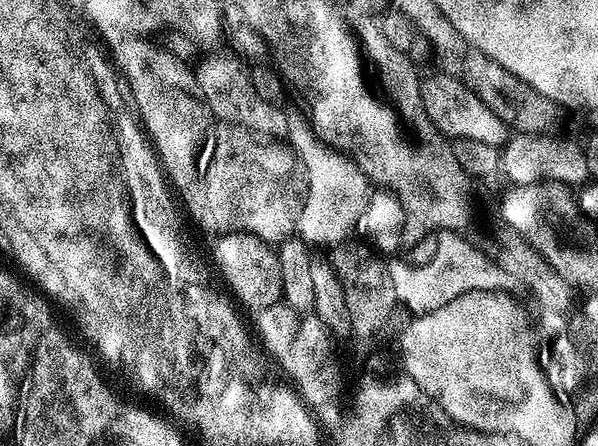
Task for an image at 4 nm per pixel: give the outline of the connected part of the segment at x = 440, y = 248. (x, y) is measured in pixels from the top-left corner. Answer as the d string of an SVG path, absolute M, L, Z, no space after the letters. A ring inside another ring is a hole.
M442 231L435 238L436 248L433 249L432 256L417 271L412 271L408 275L408 299L417 307L415 309L417 312L433 311L466 293L500 291L503 288L503 283L507 284L509 282L508 274L500 268L491 254L484 252L483 255L470 240L464 239L468 237L463 234L455 231Z

